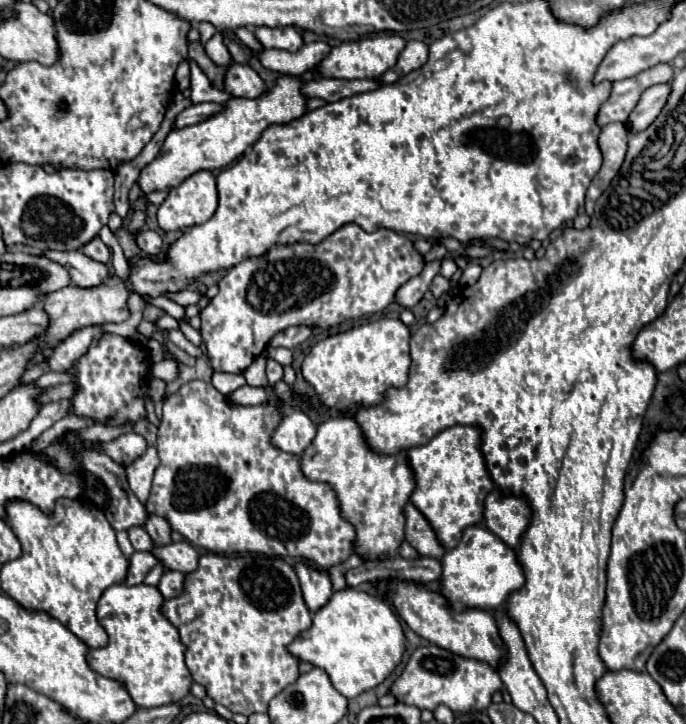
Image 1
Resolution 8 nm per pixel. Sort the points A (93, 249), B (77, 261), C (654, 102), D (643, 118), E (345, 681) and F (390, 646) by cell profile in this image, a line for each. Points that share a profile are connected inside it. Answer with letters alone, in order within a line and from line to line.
A
B
C D
E F

